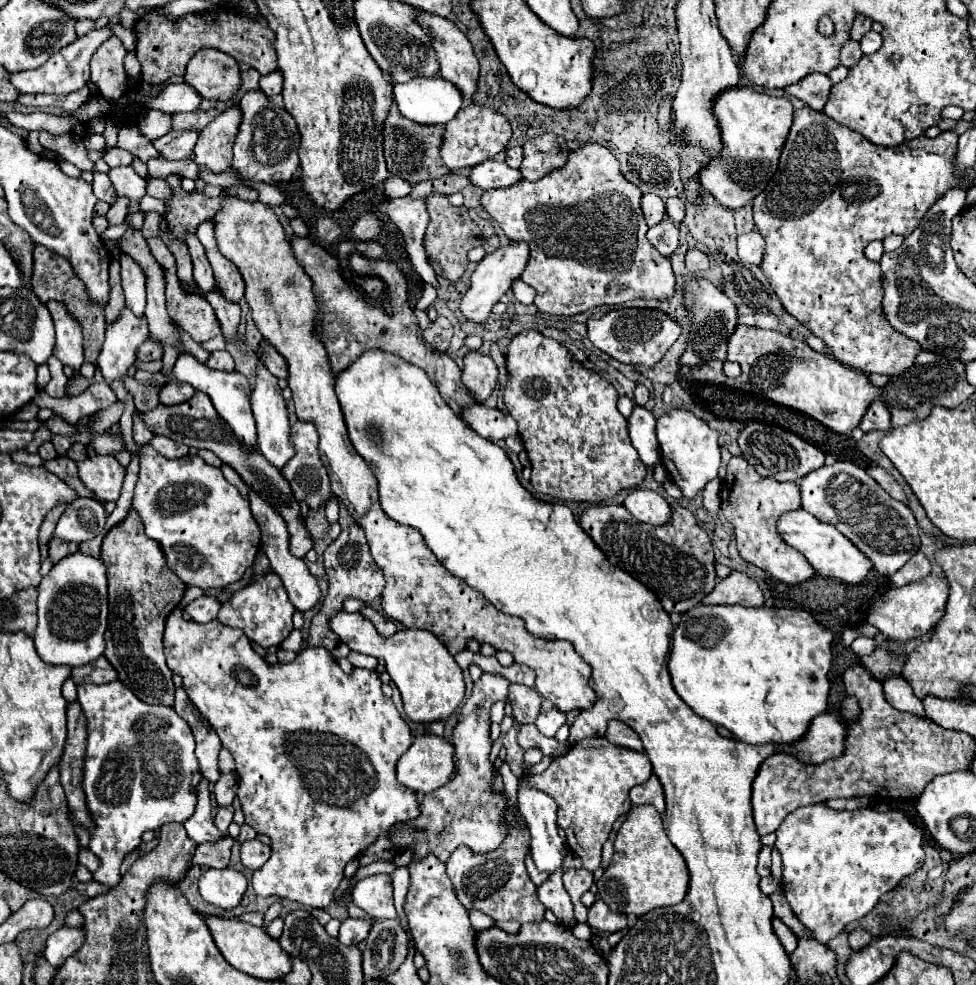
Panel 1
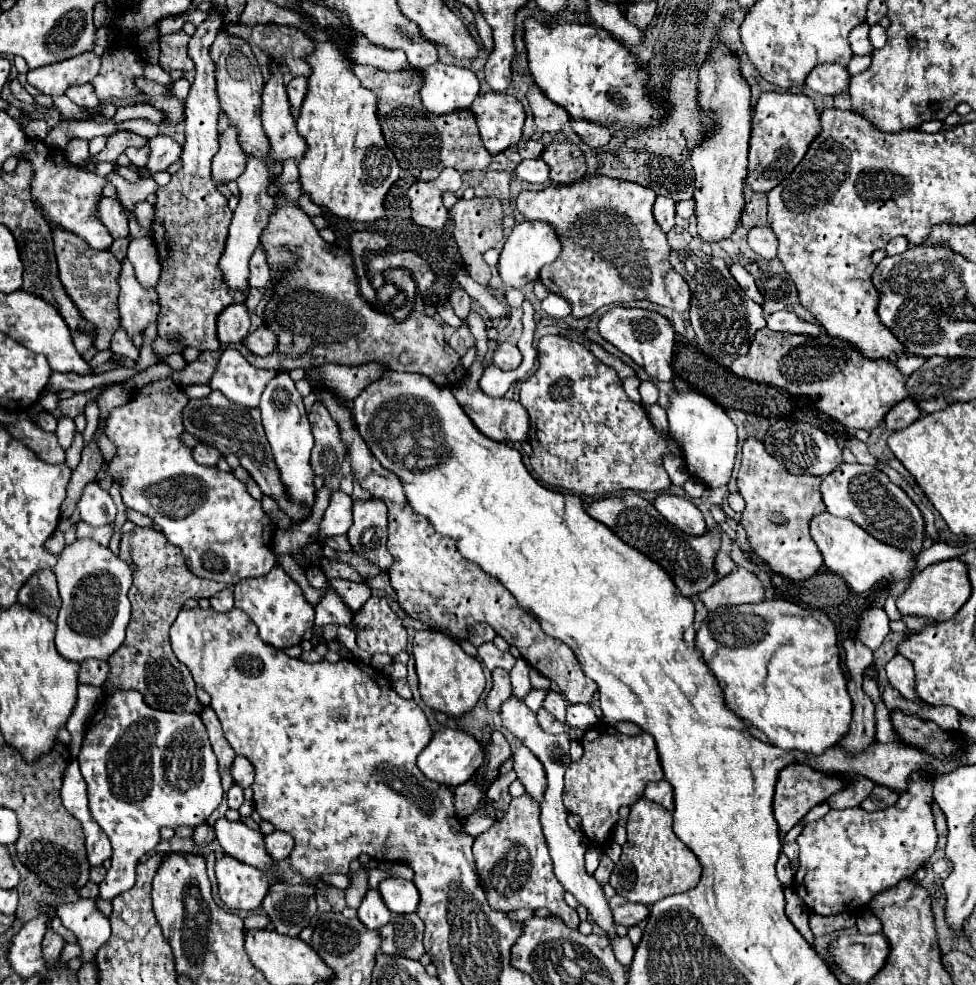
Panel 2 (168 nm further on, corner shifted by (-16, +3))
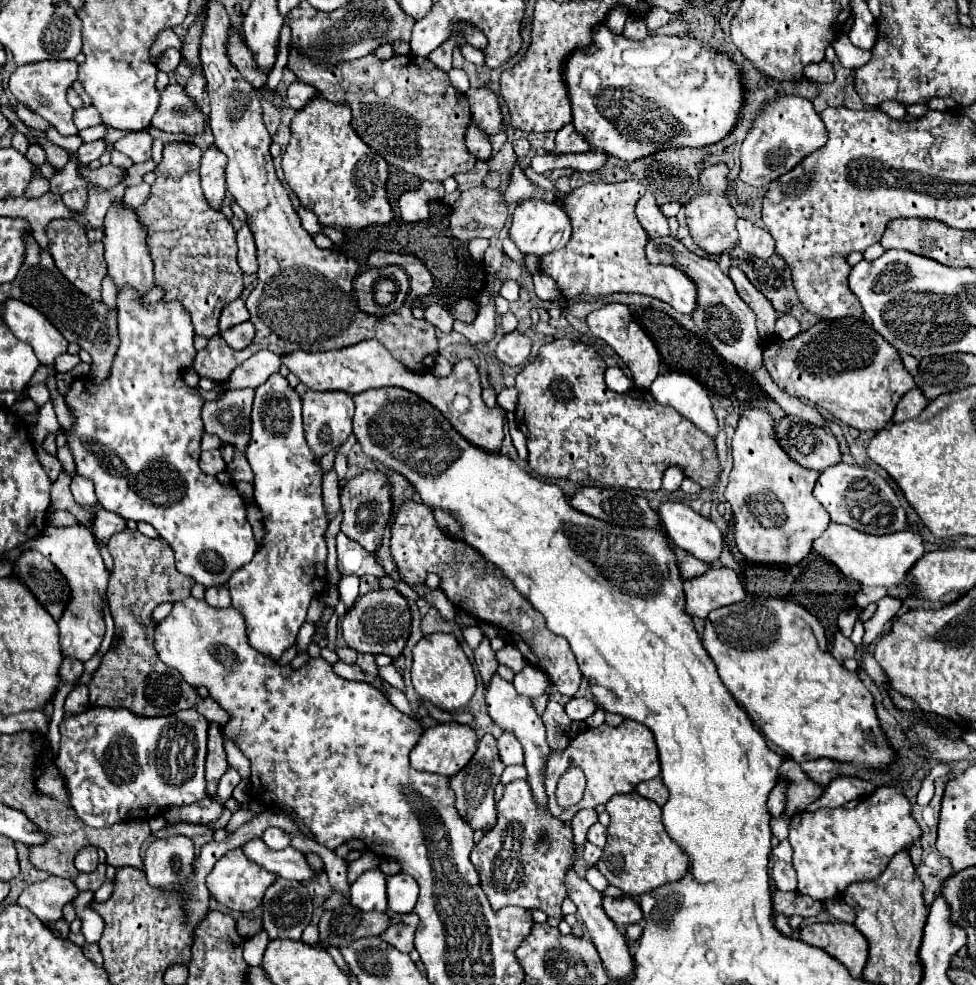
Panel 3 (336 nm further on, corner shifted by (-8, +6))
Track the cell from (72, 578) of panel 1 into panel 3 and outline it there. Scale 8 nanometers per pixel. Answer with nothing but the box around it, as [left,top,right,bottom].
[20,526,108,662]

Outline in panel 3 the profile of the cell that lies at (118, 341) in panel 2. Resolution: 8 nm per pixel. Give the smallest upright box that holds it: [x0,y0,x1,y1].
[102,275,117,310]

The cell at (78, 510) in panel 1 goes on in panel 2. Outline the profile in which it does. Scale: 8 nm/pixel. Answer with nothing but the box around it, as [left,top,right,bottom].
[78,483,116,527]

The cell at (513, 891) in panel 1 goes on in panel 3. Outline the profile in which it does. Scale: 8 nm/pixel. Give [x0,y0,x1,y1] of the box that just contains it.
[470,780,576,916]

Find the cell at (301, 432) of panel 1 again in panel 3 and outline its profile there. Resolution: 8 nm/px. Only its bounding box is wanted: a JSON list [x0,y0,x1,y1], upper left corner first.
[302,390,354,456]

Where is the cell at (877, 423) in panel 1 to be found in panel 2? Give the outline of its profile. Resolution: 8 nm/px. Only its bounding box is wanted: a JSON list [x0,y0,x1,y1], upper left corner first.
[884,397,920,431]

